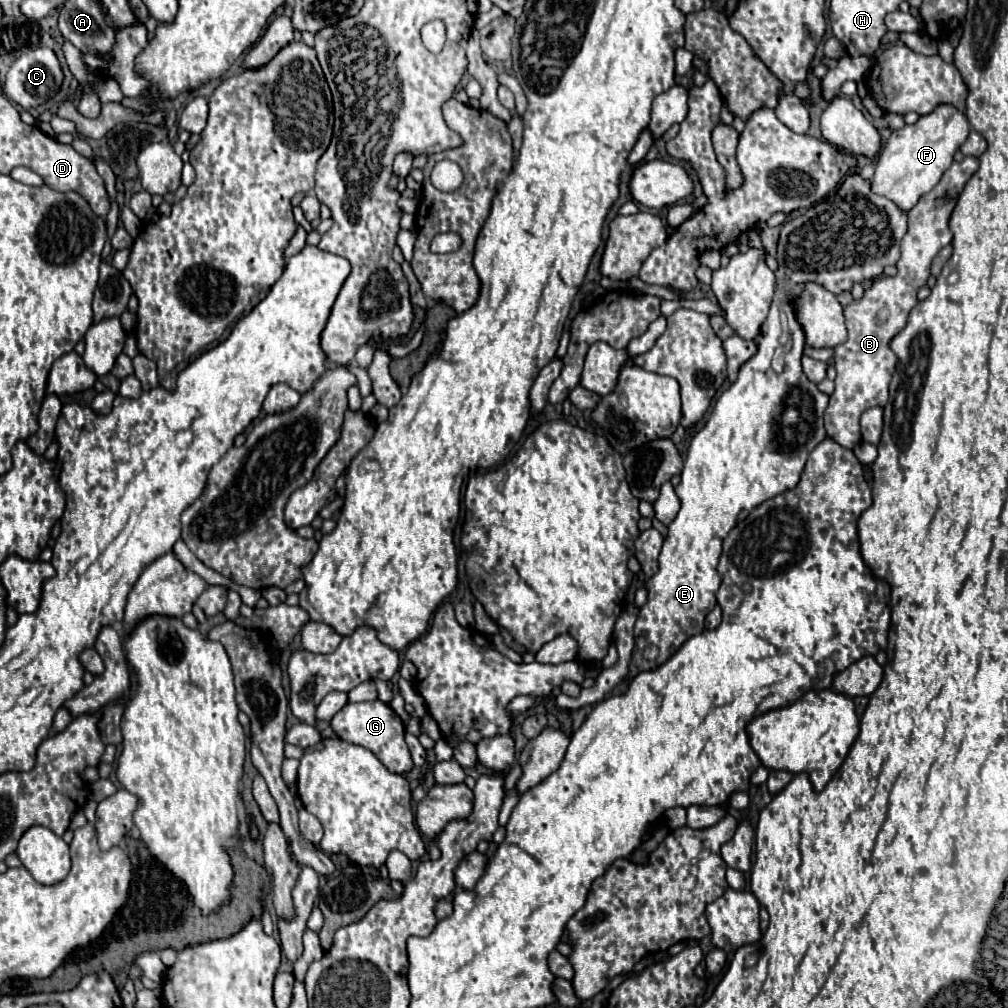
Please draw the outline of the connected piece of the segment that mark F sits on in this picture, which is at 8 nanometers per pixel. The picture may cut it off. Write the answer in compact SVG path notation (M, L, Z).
M938 106L932 114L920 116L912 126L894 130L880 150L880 160L872 178L874 194L890 198L900 210L910 210L924 192L930 192L938 178L950 168L954 152L968 138L970 124L966 116L952 106Z

